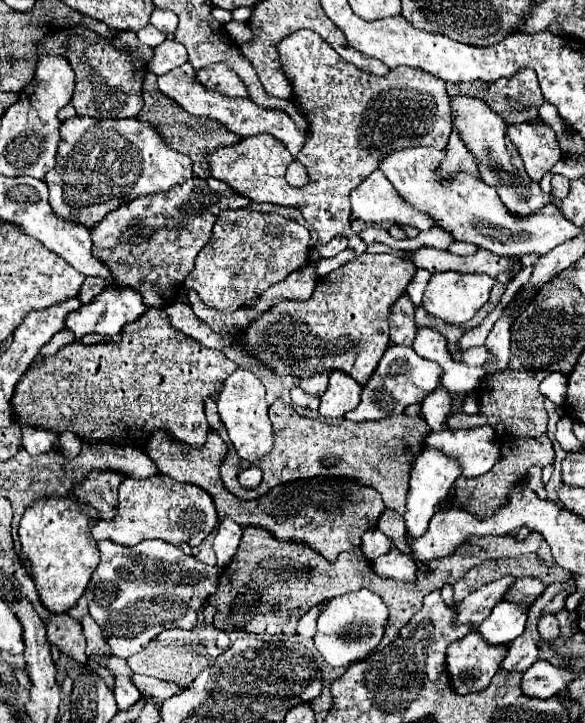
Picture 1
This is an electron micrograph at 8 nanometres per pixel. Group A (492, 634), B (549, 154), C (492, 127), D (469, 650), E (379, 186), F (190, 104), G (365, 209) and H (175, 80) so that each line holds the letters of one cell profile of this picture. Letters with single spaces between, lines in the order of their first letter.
A
B
C
D
E G
F H

